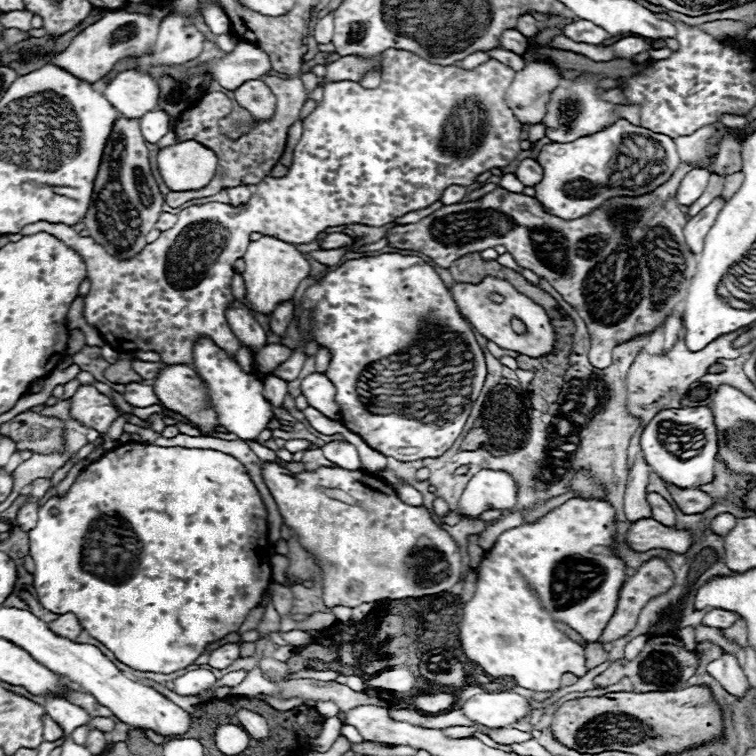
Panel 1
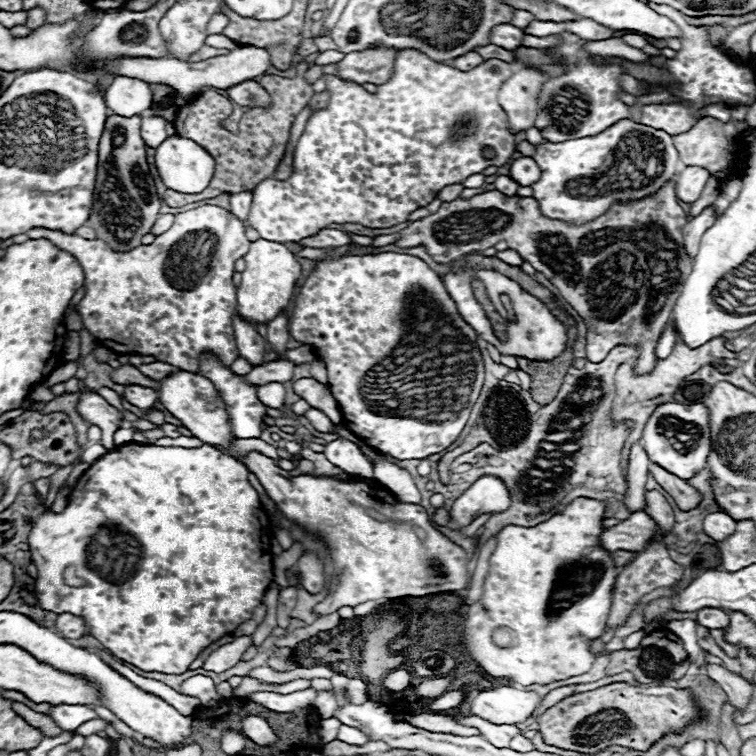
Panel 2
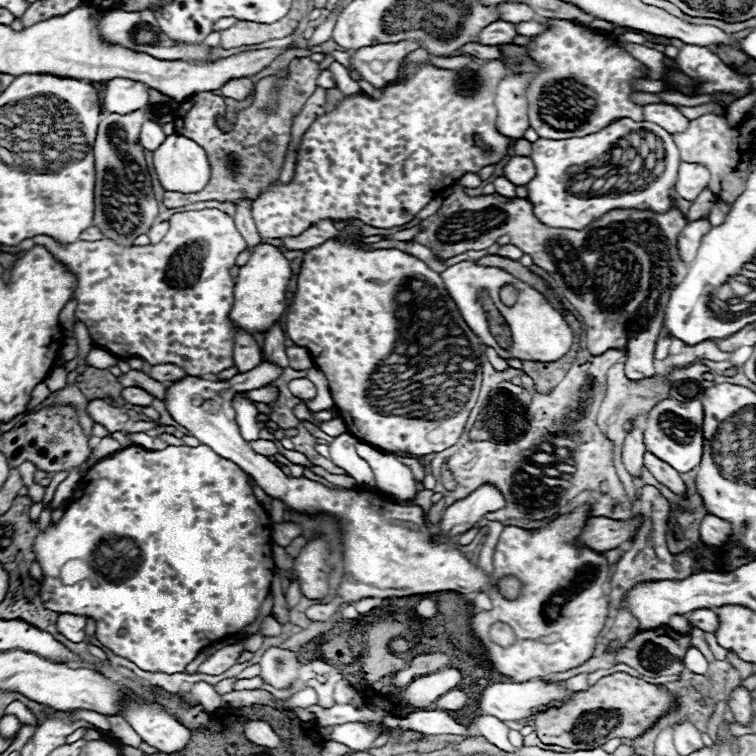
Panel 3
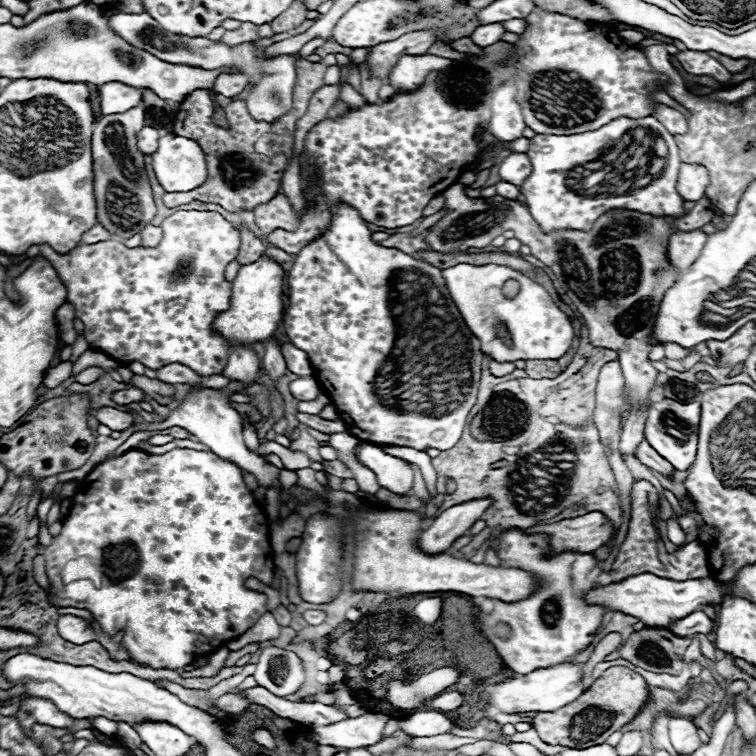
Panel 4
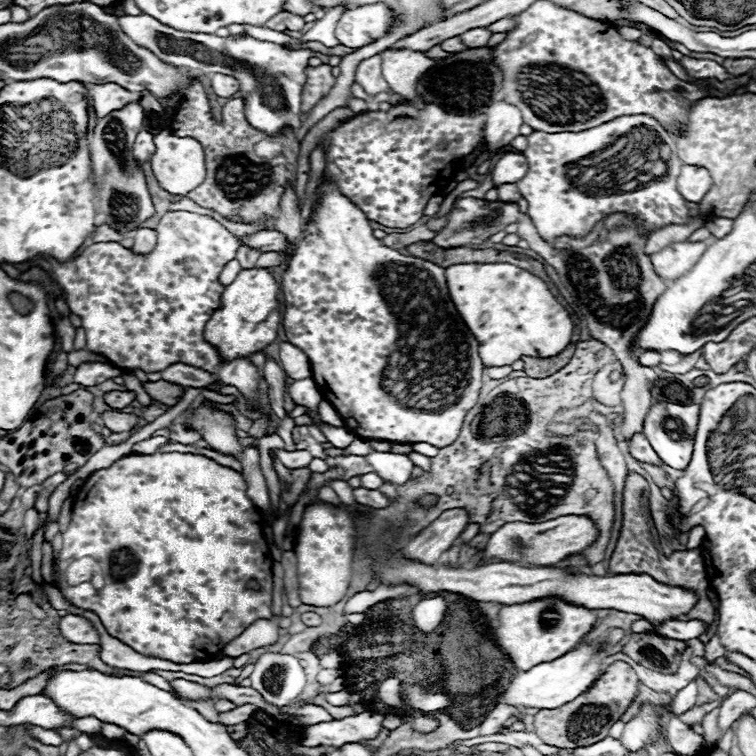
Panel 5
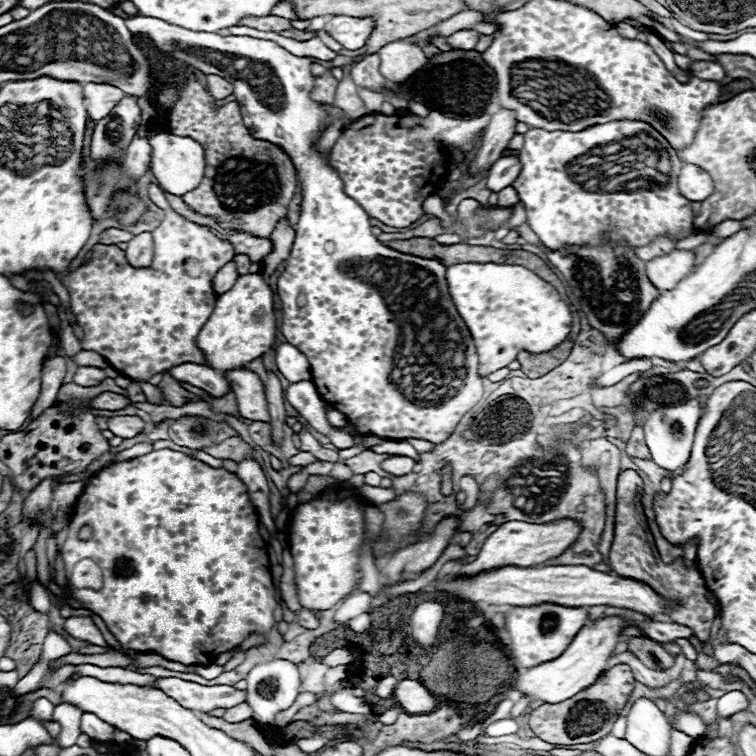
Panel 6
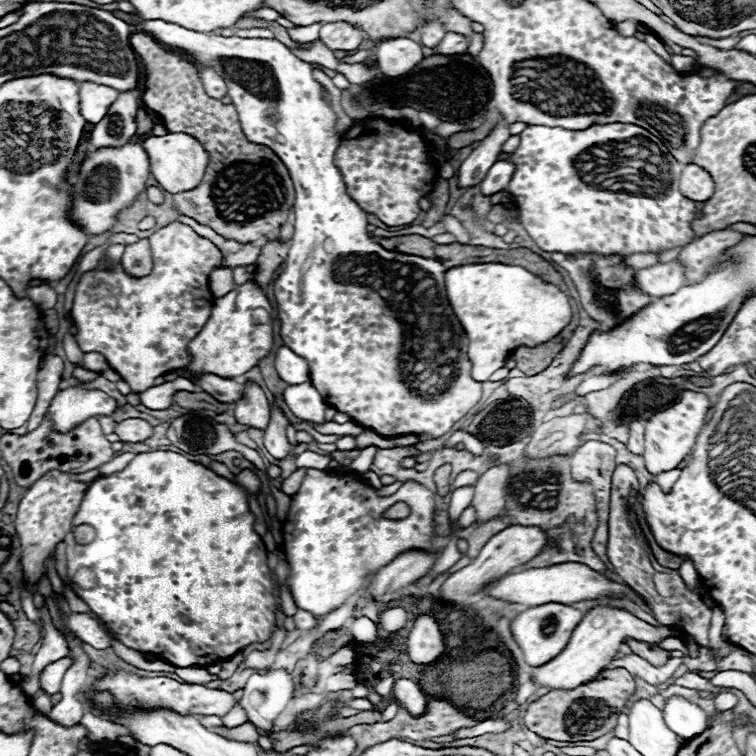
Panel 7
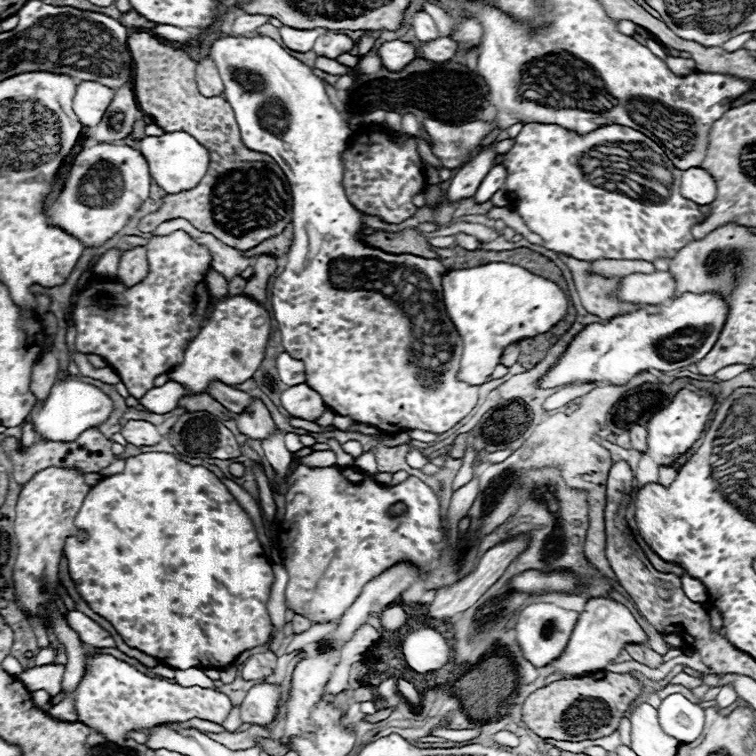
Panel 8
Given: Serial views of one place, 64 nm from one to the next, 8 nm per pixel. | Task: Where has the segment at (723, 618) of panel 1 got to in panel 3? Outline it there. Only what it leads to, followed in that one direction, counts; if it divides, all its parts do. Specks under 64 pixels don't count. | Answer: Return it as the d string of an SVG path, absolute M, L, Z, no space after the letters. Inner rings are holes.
M706 608L694 610L694 612L686 614L684 618L688 620L688 624L692 628L700 628L704 632L716 632L716 628L718 628L718 614L714 614L712 610L706 610Z

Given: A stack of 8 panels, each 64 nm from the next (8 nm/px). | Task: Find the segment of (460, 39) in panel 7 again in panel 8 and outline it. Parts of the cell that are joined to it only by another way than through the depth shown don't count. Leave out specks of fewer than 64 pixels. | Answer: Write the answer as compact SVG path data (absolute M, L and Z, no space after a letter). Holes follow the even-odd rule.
M438 38L438 40L430 40L426 44L418 44L418 58L424 58L428 62L436 62L442 64L446 60L450 60L456 52L456 44L450 38Z

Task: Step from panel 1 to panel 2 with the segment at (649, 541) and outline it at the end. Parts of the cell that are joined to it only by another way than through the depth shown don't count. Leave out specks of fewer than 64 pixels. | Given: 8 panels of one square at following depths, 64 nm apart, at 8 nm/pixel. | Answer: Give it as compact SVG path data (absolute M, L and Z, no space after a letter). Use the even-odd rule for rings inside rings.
M636 512L616 526L606 526L600 534L600 546L608 552L614 550L638 552L646 546L646 542L654 534L656 534L654 520L644 512Z

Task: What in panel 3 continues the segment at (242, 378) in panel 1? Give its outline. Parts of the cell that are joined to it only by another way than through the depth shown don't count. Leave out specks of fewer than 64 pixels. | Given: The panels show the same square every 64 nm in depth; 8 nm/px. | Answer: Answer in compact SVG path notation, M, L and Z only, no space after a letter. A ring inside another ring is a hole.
M236 394L234 402L232 402L234 410L236 410L236 420L238 420L238 428L244 440L258 440L258 410L256 406L242 398L242 394Z

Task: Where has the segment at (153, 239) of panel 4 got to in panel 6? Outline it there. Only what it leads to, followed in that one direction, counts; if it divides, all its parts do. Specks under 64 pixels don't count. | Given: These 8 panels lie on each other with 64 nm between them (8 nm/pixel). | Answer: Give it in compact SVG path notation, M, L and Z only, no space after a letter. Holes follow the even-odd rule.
M142 232L134 240L128 242L126 260L134 268L148 268L152 264L152 252L154 252L152 234L150 232Z

